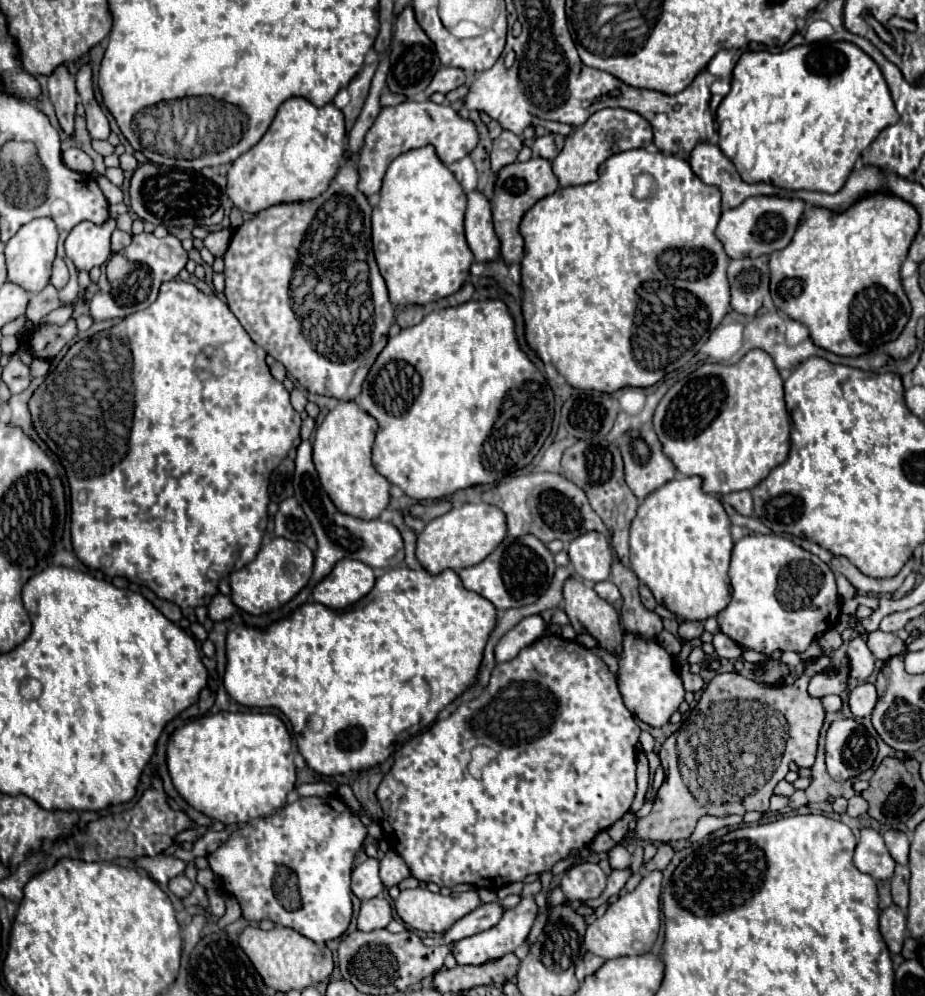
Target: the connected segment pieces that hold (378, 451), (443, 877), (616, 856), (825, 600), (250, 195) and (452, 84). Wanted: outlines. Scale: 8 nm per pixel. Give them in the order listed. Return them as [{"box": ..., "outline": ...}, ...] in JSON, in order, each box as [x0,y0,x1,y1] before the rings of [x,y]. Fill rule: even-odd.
[{"box":[356,299,554,501],"outline":[[[498,299],[488,301],[468,301],[456,307],[446,307],[442,311],[432,311],[426,315],[418,325],[402,329],[396,337],[390,337],[378,359],[374,361],[360,395],[356,397],[356,403],[360,409],[370,413],[378,421],[378,433],[372,447],[372,463],[374,469],[386,477],[392,485],[398,485],[408,497],[416,501],[424,499],[444,499],[460,489],[468,489],[474,485],[492,485],[500,479],[524,469],[532,463],[540,447],[544,445],[546,437],[552,429],[552,417],[554,417],[554,393],[548,385],[548,381],[542,377],[542,373],[530,363],[530,359],[520,351],[516,333],[514,333],[514,321],[508,313],[508,307]]]},{"box":[378,633,640,891],"outline":[[[544,633],[538,641],[528,645],[514,657],[512,661],[498,663],[492,671],[492,679],[482,695],[476,699],[470,699],[462,703],[448,719],[436,721],[428,731],[414,735],[410,741],[406,741],[396,753],[394,763],[390,771],[384,775],[380,787],[378,787],[378,801],[384,811],[380,827],[384,831],[384,839],[388,845],[406,861],[412,875],[418,881],[424,883],[436,883],[438,887],[454,887],[454,885],[472,885],[472,887],[484,887],[498,891],[500,887],[506,887],[514,881],[522,881],[526,875],[532,873],[544,873],[550,871],[558,861],[570,857],[572,851],[580,851],[586,845],[592,843],[598,831],[608,829],[618,819],[622,819],[634,801],[636,795],[636,743],[640,737],[640,727],[634,719],[634,715],[626,709],[616,677],[608,671],[606,663],[586,649],[584,645],[576,641],[566,641],[560,635]],[[476,745],[488,745],[498,753],[498,761],[488,765],[484,769],[482,781],[476,781],[468,773],[468,761],[470,761],[470,749]]]},{"box":[608,845,632,869],"outline":[[[616,845],[612,851],[608,851],[608,861],[612,869],[628,869],[632,855],[624,845]]]},{"box":[716,533,840,655],"outline":[[[750,533],[742,537],[732,549],[730,583],[732,601],[716,617],[719,629],[740,647],[766,655],[774,651],[806,651],[812,641],[836,625],[840,615],[840,597],[830,567],[780,535]]]},{"box":[228,97,346,215],"outline":[[[304,97],[284,101],[264,137],[228,169],[228,197],[242,213],[256,215],[272,205],[302,203],[326,191],[342,165],[346,151],[346,125],[342,111],[332,103],[314,107]]]},{"box":[426,67,466,97],"outline":[[[442,67],[436,75],[434,75],[434,79],[432,79],[432,83],[426,87],[426,97],[430,97],[432,93],[436,93],[436,91],[440,91],[440,93],[448,93],[448,91],[454,91],[454,89],[458,89],[460,85],[464,85],[466,83],[466,73],[462,71],[462,69],[454,69],[454,67]]]}]

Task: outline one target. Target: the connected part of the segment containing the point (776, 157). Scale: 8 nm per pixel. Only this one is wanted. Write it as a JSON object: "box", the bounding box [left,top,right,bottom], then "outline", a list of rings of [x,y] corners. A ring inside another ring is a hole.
{"box":[716,41,898,193],"outline":[[[818,41],[818,43],[806,43],[800,47],[794,47],[790,51],[784,53],[768,53],[768,51],[746,51],[740,61],[734,67],[734,75],[732,75],[732,91],[724,97],[724,101],[720,103],[718,111],[716,111],[716,121],[718,121],[718,133],[720,133],[720,141],[718,147],[722,149],[722,153],[734,163],[734,167],[738,169],[742,181],[746,183],[770,183],[778,189],[786,189],[786,191],[824,191],[824,193],[838,193],[842,189],[842,185],[846,183],[856,159],[860,157],[860,153],[878,137],[878,133],[890,125],[894,125],[898,121],[898,111],[894,109],[894,101],[890,97],[888,85],[882,77],[880,67],[862,51],[858,49],[854,43],[848,41]]]}

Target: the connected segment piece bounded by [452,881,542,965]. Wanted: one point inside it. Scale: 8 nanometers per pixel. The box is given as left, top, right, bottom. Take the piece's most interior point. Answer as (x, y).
(510, 932)

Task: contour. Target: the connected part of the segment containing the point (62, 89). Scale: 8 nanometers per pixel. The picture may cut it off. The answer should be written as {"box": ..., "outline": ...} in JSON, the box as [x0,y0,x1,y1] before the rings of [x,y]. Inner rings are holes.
{"box":[48,67,78,137],"outline":[[[58,67],[50,77],[48,77],[48,91],[50,91],[50,101],[54,103],[56,117],[60,121],[62,131],[72,137],[74,135],[74,115],[76,115],[76,99],[78,91],[74,85],[74,77],[66,67]]]}

